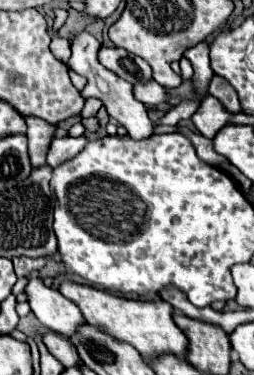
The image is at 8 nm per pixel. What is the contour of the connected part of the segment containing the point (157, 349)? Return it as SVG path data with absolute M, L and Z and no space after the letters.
M62 281L60 293L78 305L78 309L82 311L82 315L88 323L106 327L106 333L110 333L112 337L116 337L120 341L130 343L132 347L136 347L136 351L144 359L150 359L150 357L162 355L162 353L172 353L176 357L184 357L184 351L186 351L186 345L188 345L186 335L172 321L170 303L164 303L164 301L134 301L134 299L112 295L112 293L106 293L106 291L88 287L88 285L80 285L80 283L74 283L74 281Z

